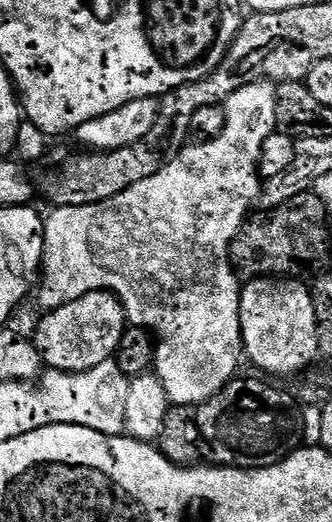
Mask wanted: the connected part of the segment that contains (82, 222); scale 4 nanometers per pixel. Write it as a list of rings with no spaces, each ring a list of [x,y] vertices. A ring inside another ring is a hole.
[[[258,81],[239,89],[223,104],[225,109],[225,128],[219,137],[208,141],[197,141],[186,145],[167,166],[159,169],[155,177],[147,177],[147,181],[139,181],[139,185],[131,185],[123,193],[111,197],[107,201],[99,201],[95,205],[75,205],[74,207],[53,207],[45,221],[45,252],[41,258],[41,303],[46,312],[65,307],[71,301],[79,301],[92,291],[109,291],[120,299],[125,307],[126,320],[134,327],[142,327],[155,340],[155,374],[161,380],[163,389],[169,397],[170,404],[196,409],[208,399],[213,399],[226,385],[238,378],[243,362],[243,344],[240,327],[240,297],[242,280],[233,266],[231,248],[241,226],[250,218],[251,212],[258,206],[263,190],[261,166],[261,150],[277,130],[277,87],[269,81]]]

